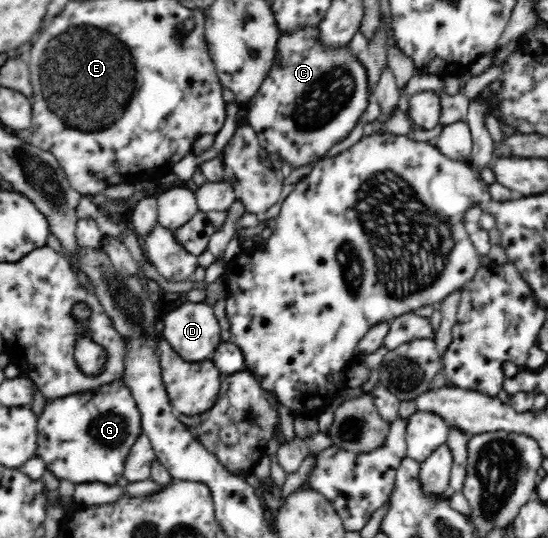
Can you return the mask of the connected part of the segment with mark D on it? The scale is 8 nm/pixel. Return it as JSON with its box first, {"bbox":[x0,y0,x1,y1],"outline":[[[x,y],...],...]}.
{"bbox":[160,301,221,362],"outline":[[[188,301],[163,315],[160,338],[164,339],[164,343],[172,347],[172,350],[178,353],[182,359],[189,362],[210,360],[215,347],[221,343],[220,325],[210,304],[207,304],[206,301]]]}

